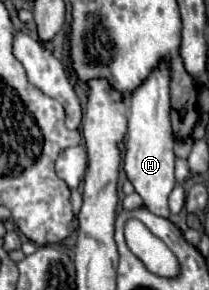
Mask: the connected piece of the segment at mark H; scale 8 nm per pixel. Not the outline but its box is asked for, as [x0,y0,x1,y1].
[123,62,175,218]

